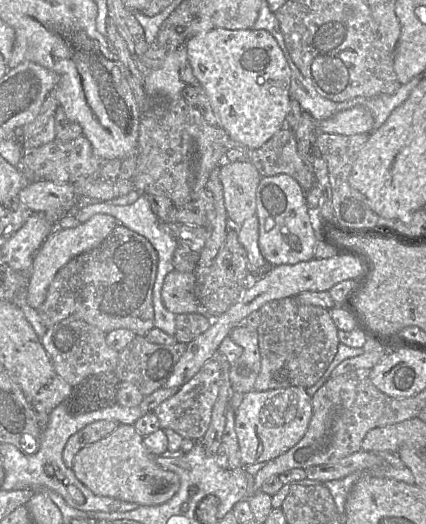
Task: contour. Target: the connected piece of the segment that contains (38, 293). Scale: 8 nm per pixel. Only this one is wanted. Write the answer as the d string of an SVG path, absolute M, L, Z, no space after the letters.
M95 214L74 228L55 228L36 252L28 275L27 303L38 309L45 301L48 288L58 271L74 257L98 247L120 225L108 214Z

